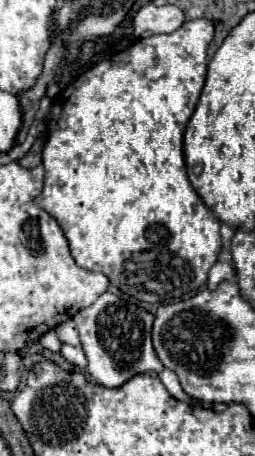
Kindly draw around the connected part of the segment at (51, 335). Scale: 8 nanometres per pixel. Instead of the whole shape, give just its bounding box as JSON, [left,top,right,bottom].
[40,329,60,353]

